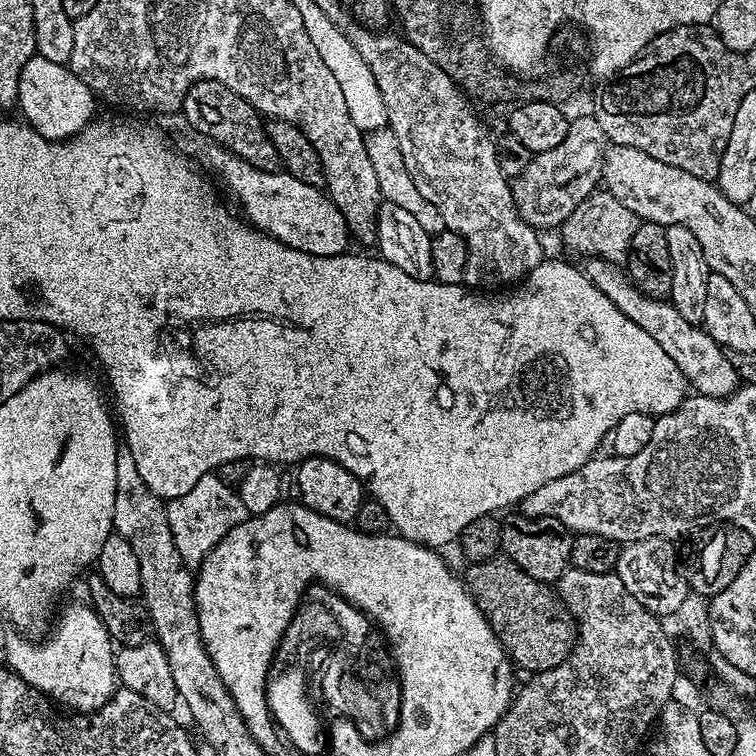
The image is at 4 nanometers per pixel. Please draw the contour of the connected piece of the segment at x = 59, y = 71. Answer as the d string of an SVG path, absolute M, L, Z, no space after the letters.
M34 55L26 66L22 66L22 74L18 78L18 98L16 104L23 119L38 134L47 140L67 140L69 136L81 132L93 119L97 101L92 91L72 73L72 69L50 62L46 58Z

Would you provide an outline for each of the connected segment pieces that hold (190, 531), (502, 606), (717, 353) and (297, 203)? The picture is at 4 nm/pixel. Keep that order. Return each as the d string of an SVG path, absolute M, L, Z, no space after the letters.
M219 475L203 476L190 490L190 494L182 494L182 498L167 501L170 534L174 536L174 546L178 546L178 554L182 554L185 564L199 566L218 542L234 526L238 526L246 519L246 513L240 501L239 491L219 480Z
M493 558L484 560L480 564L469 563L468 576L466 575L466 587L472 593L476 604L484 612L496 636L504 646L504 651L520 668L525 668L528 674L554 670L554 666L562 666L566 658L576 647L578 625L572 619L568 608L560 601L557 589L551 583L530 578L526 570L519 568L514 561L507 558Z
M595 258L585 259L583 263L582 271L586 278L590 278L590 282L594 282L594 286L598 286L598 290L602 290L602 294L606 294L606 298L610 298L610 302L614 302L614 306L618 306L618 310L630 318L630 322L642 326L642 330L646 330L646 334L650 334L650 338L654 338L654 342L658 342L658 346L662 346L662 350L674 358L674 366L682 370L685 380L699 395L726 397L741 387L742 381L731 366L729 353L714 342L714 338L710 338L703 326L686 322L686 318L682 318L682 314L678 314L667 299L641 292L621 265Z
M212 146L209 150L208 164L220 175L223 191L228 191L244 207L243 219L267 236L315 256L339 256L350 244L346 218L342 218L323 187L302 182L283 170L264 173L219 146Z

